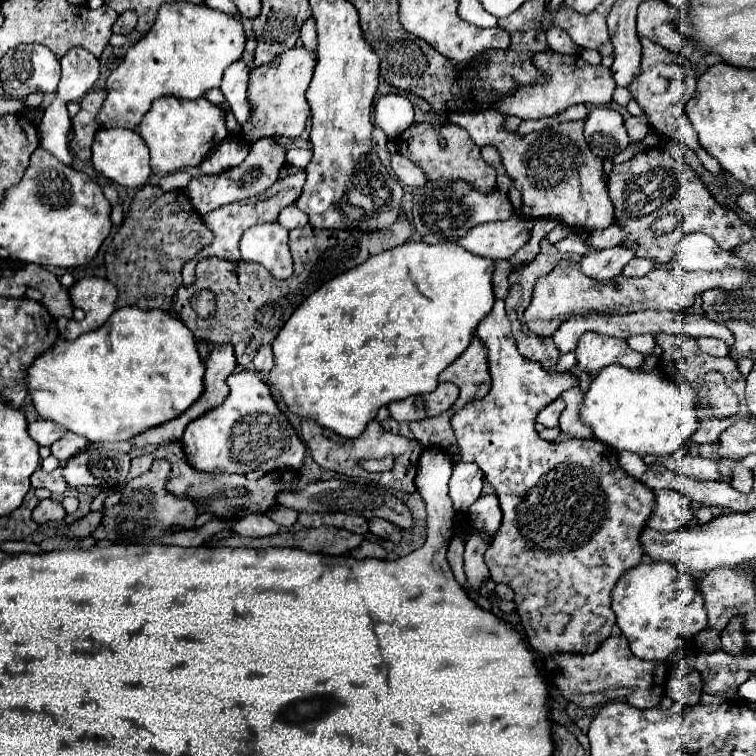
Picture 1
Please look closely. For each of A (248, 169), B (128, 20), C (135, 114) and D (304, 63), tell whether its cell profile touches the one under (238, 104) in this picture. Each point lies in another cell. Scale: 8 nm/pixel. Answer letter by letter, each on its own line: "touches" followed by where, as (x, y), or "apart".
A: apart
B: apart
C: touches (227, 68)
D: touches (247, 99)

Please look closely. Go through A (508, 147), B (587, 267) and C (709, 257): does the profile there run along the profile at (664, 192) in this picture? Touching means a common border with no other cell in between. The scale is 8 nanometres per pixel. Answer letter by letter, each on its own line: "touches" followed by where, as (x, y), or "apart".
A: touches (610, 199)
B: touches (628, 248)
C: touches (708, 236)

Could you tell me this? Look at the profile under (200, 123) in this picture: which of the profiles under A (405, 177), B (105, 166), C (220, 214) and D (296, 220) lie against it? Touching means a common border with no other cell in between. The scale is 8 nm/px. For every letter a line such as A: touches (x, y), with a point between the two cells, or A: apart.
A: apart
B: touches (147, 147)
C: apart
D: apart

